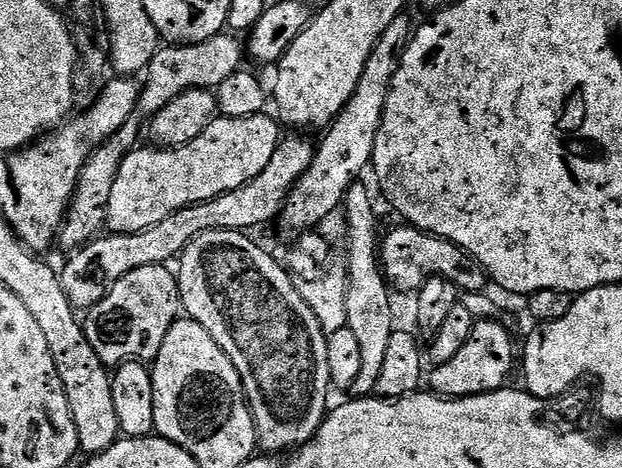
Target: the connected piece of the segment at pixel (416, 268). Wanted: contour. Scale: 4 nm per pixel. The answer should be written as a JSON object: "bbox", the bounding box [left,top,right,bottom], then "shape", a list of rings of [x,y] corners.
{"bbox":[380,223,488,293],"shape":[[[405,223],[399,224],[399,229],[394,229],[390,234],[385,234],[380,245],[380,264],[386,274],[386,280],[395,290],[411,289],[417,291],[422,284],[433,277],[443,277],[453,283],[462,293],[486,293],[488,278],[486,269],[470,254],[456,243],[446,241],[443,237],[433,237],[431,233],[424,233],[421,229],[413,228]]]}

